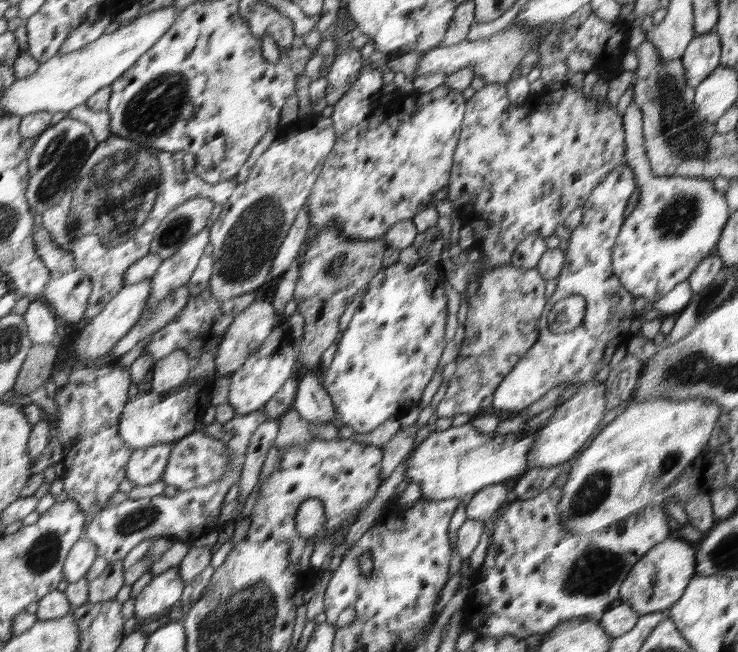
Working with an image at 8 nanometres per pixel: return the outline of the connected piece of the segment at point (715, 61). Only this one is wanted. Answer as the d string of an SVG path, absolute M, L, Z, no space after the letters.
M716 30L692 38L682 56L687 84L696 87L702 83L719 66L721 56L722 41Z

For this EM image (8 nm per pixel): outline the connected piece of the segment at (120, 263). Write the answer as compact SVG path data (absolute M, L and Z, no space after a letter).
M112 135L108 140L100 142L88 162L82 168L80 183L68 188L68 191L54 201L50 209L42 214L42 226L46 228L56 241L60 241L74 254L77 268L85 270L94 283L95 289L86 311L86 317L96 319L111 304L115 296L126 287L127 272L145 256L152 253L152 244L162 227L176 208L195 197L206 197L212 203L224 205L238 185L236 178L208 184L202 178L176 180L176 174L182 174L183 162L172 159L172 154L157 150L149 151L137 147L130 139Z

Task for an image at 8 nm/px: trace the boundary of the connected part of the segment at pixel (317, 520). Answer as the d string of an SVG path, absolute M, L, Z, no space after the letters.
M308 499L300 506L296 514L296 525L303 538L313 538L320 542L330 537L325 533L325 510L320 499Z

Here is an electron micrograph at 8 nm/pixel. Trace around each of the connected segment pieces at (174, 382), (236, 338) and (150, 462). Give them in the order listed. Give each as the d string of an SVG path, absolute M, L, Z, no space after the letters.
M179 350L163 358L155 364L152 390L172 392L180 382L186 380L190 372L190 360L183 350Z
M263 296L257 298L255 303L250 304L246 311L234 320L220 342L215 354L215 378L232 374L252 354L258 350L262 341L269 335L274 327L278 326L277 316L273 305L266 301Z
M164 442L136 449L128 467L128 479L135 486L150 486L163 480L174 452L175 442Z

